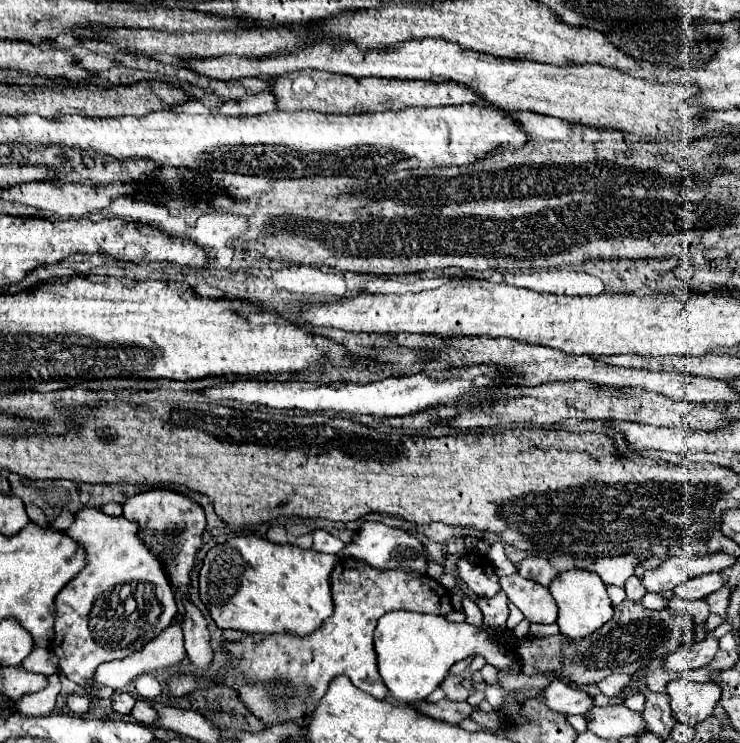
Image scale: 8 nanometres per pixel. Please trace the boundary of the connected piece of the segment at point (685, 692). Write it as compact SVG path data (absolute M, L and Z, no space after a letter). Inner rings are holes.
M678 678L666 684L672 716L688 726L706 720L720 700L720 686L714 682L692 682Z

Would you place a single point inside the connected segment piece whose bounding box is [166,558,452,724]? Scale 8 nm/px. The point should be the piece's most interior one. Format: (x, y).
(279, 678)

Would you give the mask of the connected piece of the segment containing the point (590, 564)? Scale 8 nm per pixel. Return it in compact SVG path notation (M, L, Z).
M624 554L624 556L612 556L612 558L576 558L574 566L580 570L596 572L604 584L624 586L626 580L634 574L636 568L636 556Z

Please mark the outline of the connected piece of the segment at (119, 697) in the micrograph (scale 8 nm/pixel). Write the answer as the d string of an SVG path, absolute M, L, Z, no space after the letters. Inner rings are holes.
M116 692L112 696L112 708L114 708L114 712L118 712L122 716L128 716L132 712L134 704L136 704L136 698L128 692Z

